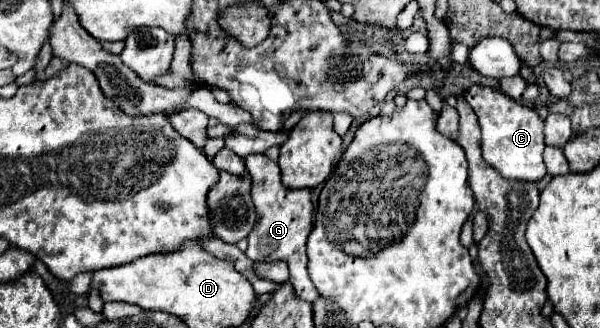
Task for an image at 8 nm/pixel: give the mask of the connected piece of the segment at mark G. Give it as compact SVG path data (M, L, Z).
M251 154L245 158L245 166L253 178L253 202L257 206L259 220L255 228L249 234L249 246L247 246L247 258L253 262L279 262L285 260L291 270L289 282L293 284L293 292L297 298L303 298L307 302L315 302L317 290L309 282L311 278L307 276L307 254L305 254L305 242L307 236L313 228L313 202L311 202L311 192L307 188L301 190L291 190L285 188L281 182L281 172L279 166L269 160L265 154Z

